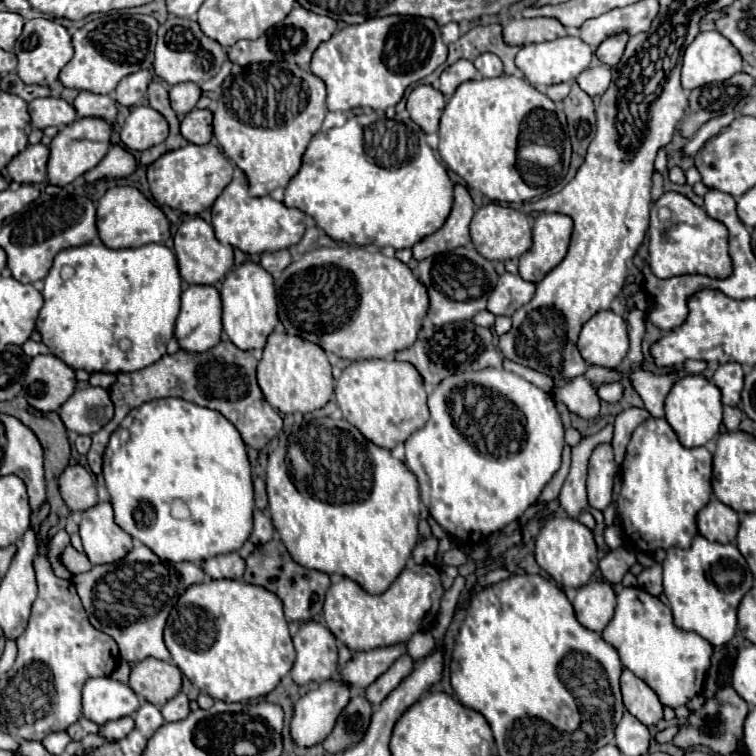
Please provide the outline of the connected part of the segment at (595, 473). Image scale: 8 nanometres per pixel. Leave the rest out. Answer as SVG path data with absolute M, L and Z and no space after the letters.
M601 443L593 449L589 459L589 477L587 477L587 497L593 509L605 511L612 502L613 479L617 465L613 461L613 449L609 443Z

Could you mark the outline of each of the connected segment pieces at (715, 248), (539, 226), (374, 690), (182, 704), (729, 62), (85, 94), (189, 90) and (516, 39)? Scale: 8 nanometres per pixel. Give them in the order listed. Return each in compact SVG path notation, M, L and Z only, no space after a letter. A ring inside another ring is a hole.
M667 191L651 205L649 265L651 271L661 279L685 273L703 273L725 279L731 273L731 259L727 253L727 229L719 221L707 217L707 213L697 207L689 197L675 191ZM661 209L669 211L669 219L659 217ZM695 243L703 245L699 245L697 249Z
M541 213L533 225L533 245L519 259L519 275L539 283L567 253L573 221L561 213Z
M409 655L399 657L381 677L377 677L367 689L365 689L365 697L367 701L371 701L373 709L379 707L379 703L413 671L413 659Z
M185 693L175 695L171 701L167 701L161 707L161 713L165 717L165 721L181 721L189 715L189 699Z
M719 31L699 33L693 39L693 43L687 45L685 55L683 55L683 67L681 67L681 83L683 83L683 89L685 91L691 91L691 89L701 87L701 85L707 85L707 83L727 81L729 77L733 77L735 73L741 71L741 63L743 63L743 59L739 55L739 51Z
M81 91L75 97L73 107L77 111L77 117L97 117L109 123L115 123L117 117L117 105L109 95L95 95L89 91Z
M179 83L173 85L169 91L169 101L171 107L177 111L177 115L189 113L199 101L199 97L201 97L201 89L197 83Z
M533 17L533 19L511 19L503 27L505 43L509 45L527 45L553 41L557 37L565 37L567 29L559 25L559 21L549 17Z

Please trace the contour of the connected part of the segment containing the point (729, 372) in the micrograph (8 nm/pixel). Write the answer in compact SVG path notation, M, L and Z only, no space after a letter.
M725 363L719 365L713 375L715 385L723 393L723 405L737 407L741 401L741 389L743 389L743 369L739 363Z

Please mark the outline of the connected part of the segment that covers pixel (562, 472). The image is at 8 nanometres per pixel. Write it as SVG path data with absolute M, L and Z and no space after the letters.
M565 445L562 451L562 463L560 469L554 475L553 479L545 486L538 498L540 503L549 503L558 498L561 487L569 473L571 465L571 447Z

